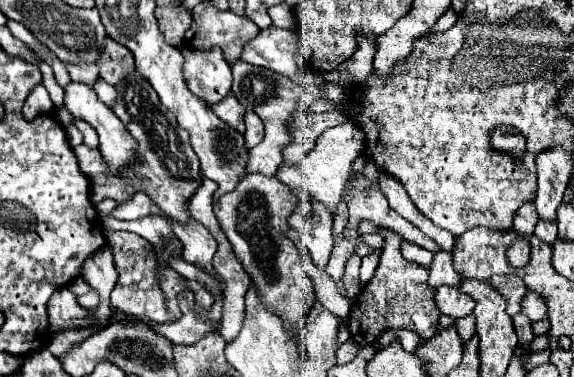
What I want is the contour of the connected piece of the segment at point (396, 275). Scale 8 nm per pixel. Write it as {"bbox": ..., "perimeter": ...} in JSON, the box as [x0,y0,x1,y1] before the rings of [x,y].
{"bbox":[348,226,440,346],"perimeter":[[[364,226],[360,230],[382,234],[386,238],[386,244],[384,244],[380,264],[378,264],[372,280],[358,294],[358,298],[356,298],[356,302],[350,310],[350,322],[348,322],[350,338],[358,346],[366,346],[366,344],[374,344],[378,340],[378,336],[382,336],[386,330],[406,328],[406,330],[416,332],[422,342],[430,340],[438,332],[440,312],[436,310],[434,290],[426,282],[428,270],[420,264],[408,262],[400,254],[400,246],[402,246],[400,234],[390,232],[390,230],[376,230],[376,228],[370,230],[370,228],[364,228]]]}

